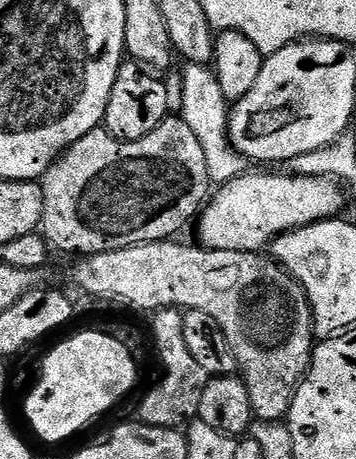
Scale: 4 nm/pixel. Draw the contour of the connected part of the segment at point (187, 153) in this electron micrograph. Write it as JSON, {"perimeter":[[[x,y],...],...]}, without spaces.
{"perimeter":[[[171,114],[167,119],[157,126],[145,138],[136,140],[118,140],[116,136],[107,133],[106,127],[100,126],[93,129],[85,138],[73,142],[62,152],[49,166],[49,170],[42,176],[43,185],[43,223],[41,225],[41,235],[52,249],[59,252],[76,252],[76,257],[96,256],[102,252],[116,252],[122,248],[128,248],[134,244],[148,244],[158,240],[169,240],[178,237],[178,232],[187,223],[194,221],[200,215],[201,209],[206,205],[213,192],[213,185],[209,178],[209,166],[205,166],[205,150],[201,150],[201,142],[197,142],[197,134],[189,130],[189,126],[182,118],[182,115]]]}

